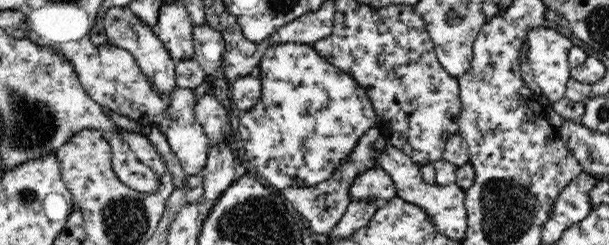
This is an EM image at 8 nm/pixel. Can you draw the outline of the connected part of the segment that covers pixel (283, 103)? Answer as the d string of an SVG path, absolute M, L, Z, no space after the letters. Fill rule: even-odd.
M277 43L266 49L259 67L262 92L259 103L239 117L243 149L259 178L279 190L311 187L327 181L368 129L378 125L378 117L365 90L348 73L331 65L315 48L303 43Z

